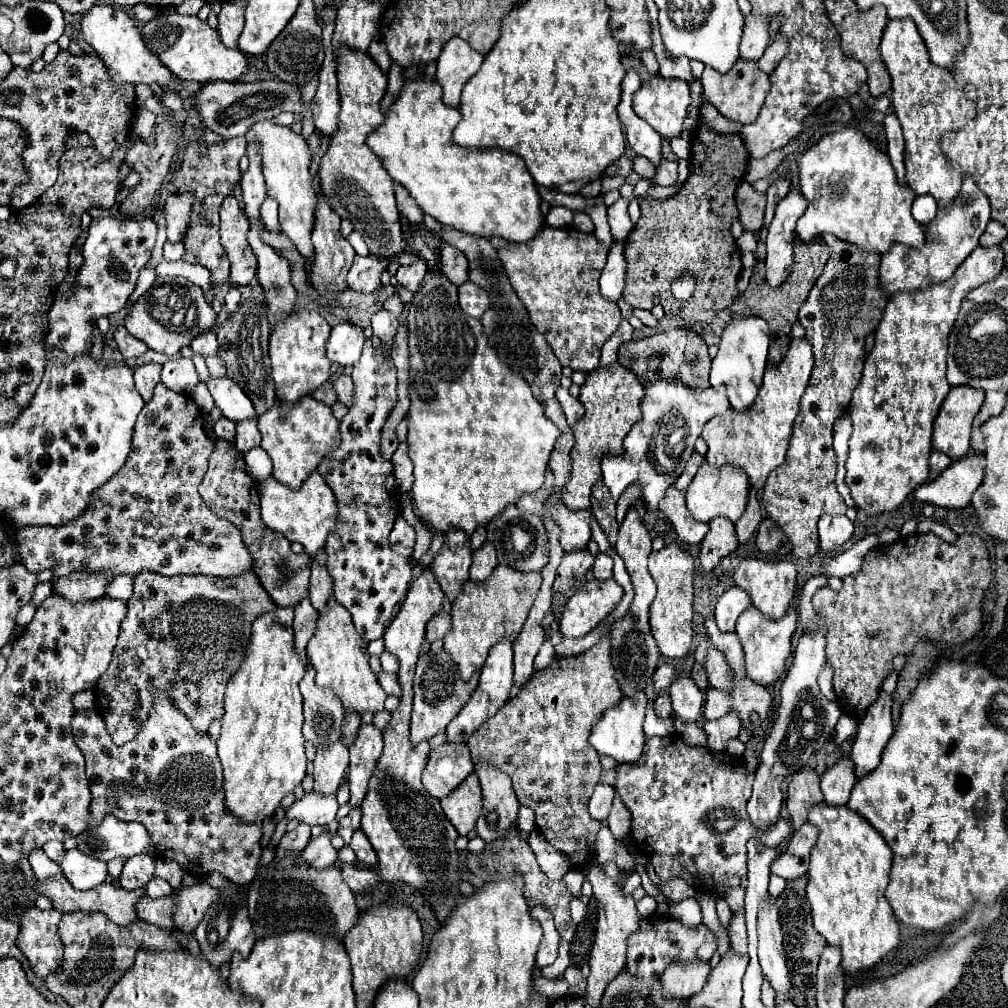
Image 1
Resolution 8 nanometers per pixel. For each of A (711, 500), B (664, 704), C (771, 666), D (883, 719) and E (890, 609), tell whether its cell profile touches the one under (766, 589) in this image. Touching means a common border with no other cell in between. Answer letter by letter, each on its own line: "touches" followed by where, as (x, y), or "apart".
A: apart
B: apart
C: touches (768, 618)
D: apart
E: apart

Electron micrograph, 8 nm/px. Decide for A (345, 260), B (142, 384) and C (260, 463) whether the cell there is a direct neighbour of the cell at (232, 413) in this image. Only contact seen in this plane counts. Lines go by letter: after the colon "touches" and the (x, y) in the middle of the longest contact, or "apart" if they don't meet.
A: apart
B: apart
C: apart

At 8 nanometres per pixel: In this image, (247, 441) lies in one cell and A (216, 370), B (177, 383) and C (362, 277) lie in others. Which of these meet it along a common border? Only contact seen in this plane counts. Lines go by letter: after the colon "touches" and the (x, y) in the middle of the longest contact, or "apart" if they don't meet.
A: apart
B: apart
C: apart

